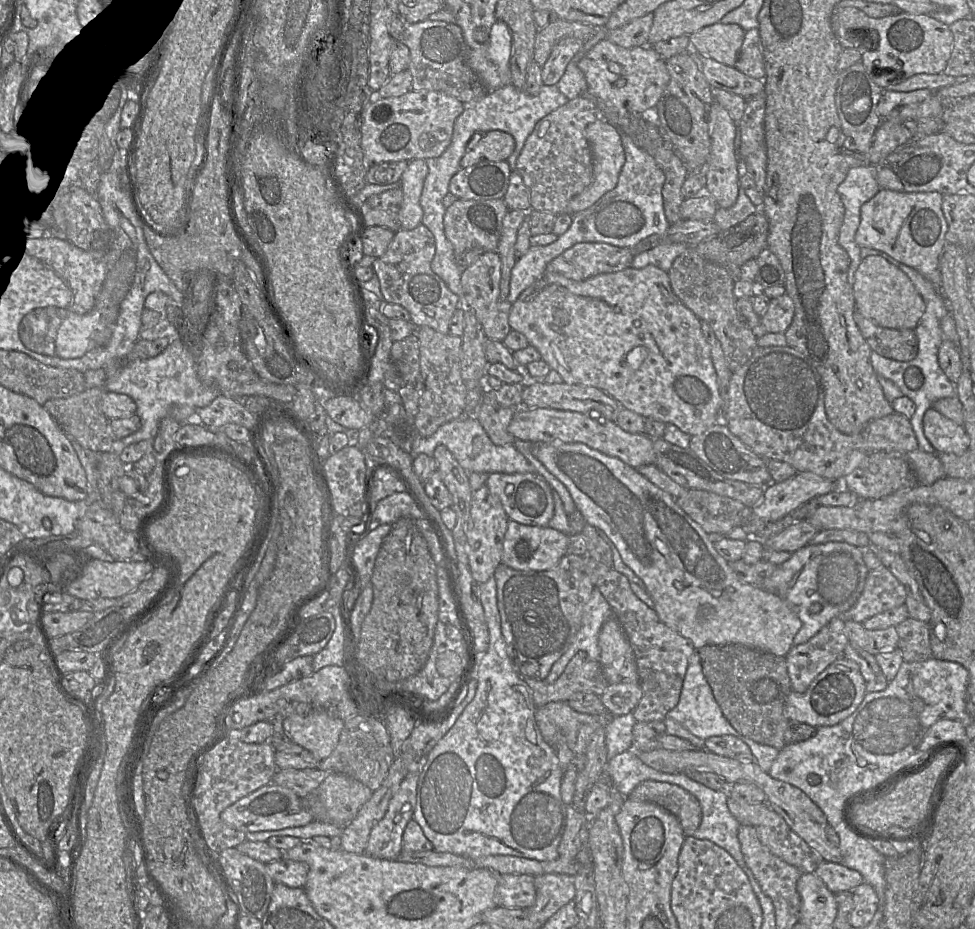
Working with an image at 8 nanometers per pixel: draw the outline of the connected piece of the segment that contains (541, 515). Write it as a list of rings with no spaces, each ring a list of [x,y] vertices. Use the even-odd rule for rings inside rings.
[[[532,472],[528,473],[490,473],[485,484],[489,491],[498,496],[509,519],[521,524],[548,526],[554,513],[553,489],[548,482]]]

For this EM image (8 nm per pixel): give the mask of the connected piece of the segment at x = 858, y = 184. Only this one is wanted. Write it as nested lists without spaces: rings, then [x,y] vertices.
[[[854,163],[837,188],[837,192],[844,205],[844,217],[838,233],[838,243],[845,249],[849,256],[847,276],[851,286],[854,281],[854,273],[861,261],[860,247],[855,242],[855,233],[860,222],[860,207],[870,200],[880,189],[876,181],[876,170],[877,166],[870,163]]]

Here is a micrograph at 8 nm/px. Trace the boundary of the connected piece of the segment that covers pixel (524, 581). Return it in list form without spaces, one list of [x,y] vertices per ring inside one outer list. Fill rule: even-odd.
[[[567,553],[552,569],[516,570],[500,563],[494,572],[501,632],[507,653],[521,676],[544,680],[553,664],[566,652],[580,627],[584,607],[595,588],[586,572],[585,556]]]

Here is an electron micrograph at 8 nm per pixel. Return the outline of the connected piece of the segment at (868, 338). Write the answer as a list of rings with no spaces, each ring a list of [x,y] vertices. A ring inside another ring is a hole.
[[[854,312],[855,323],[871,350],[877,354],[902,362],[914,359],[918,352],[918,340],[911,329],[884,328]]]

